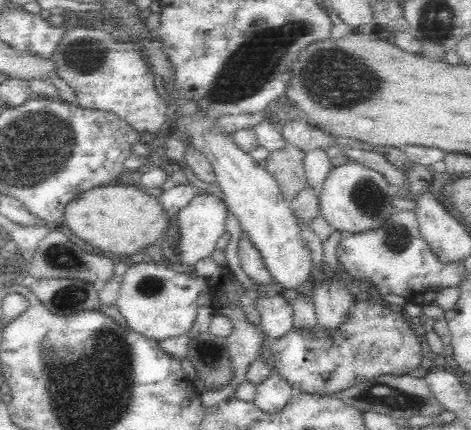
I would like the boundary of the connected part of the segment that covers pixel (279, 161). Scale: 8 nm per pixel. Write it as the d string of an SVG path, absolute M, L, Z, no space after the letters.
M291 142L268 150L264 164L276 179L284 199L288 201L307 184L305 157L306 152Z

